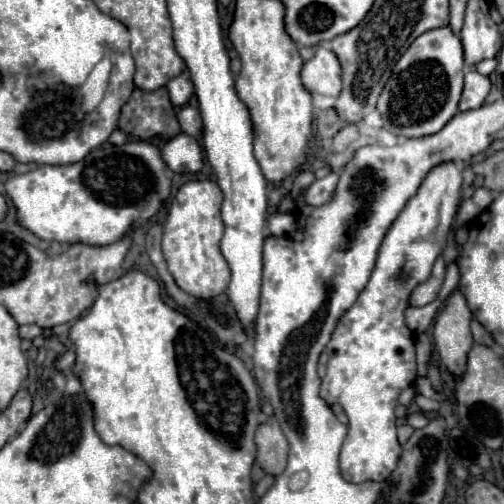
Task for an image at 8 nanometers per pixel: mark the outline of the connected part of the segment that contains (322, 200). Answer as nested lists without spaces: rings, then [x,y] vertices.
[[[330,172],[328,176],[324,176],[322,180],[316,180],[312,182],[304,196],[306,196],[306,204],[310,206],[320,206],[320,204],[326,204],[330,198],[332,198],[332,192],[336,190],[336,180],[338,180],[338,174],[336,172]]]

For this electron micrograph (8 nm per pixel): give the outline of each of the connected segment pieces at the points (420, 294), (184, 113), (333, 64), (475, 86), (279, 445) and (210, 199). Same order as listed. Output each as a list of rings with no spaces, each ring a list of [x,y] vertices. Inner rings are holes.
[[[438,256],[430,278],[424,284],[418,284],[414,288],[414,292],[410,296],[410,304],[412,306],[426,306],[432,300],[436,300],[436,296],[438,296],[438,292],[442,288],[442,282],[444,282],[444,272],[446,272],[446,262],[444,262],[442,256]]]
[[[182,106],[178,110],[178,122],[180,122],[180,128],[184,134],[190,134],[190,136],[198,136],[202,132],[202,118],[200,118],[200,112],[198,108],[192,108],[192,106]]]
[[[316,46],[314,58],[302,66],[302,84],[312,94],[338,96],[342,90],[342,70],[336,54],[326,46]]]
[[[468,72],[464,78],[464,92],[460,98],[458,108],[460,110],[472,110],[472,108],[480,108],[484,98],[490,92],[490,80],[488,76],[482,76],[478,72]]]
[[[274,420],[258,428],[256,446],[258,446],[256,462],[268,474],[278,476],[280,472],[284,472],[284,464],[288,460],[288,440],[284,440],[284,434],[280,432],[280,426]]]
[[[190,180],[180,186],[166,216],[162,252],[176,284],[194,298],[220,296],[230,282],[230,270],[220,254],[220,238],[224,224],[220,218],[222,192],[212,180]]]

